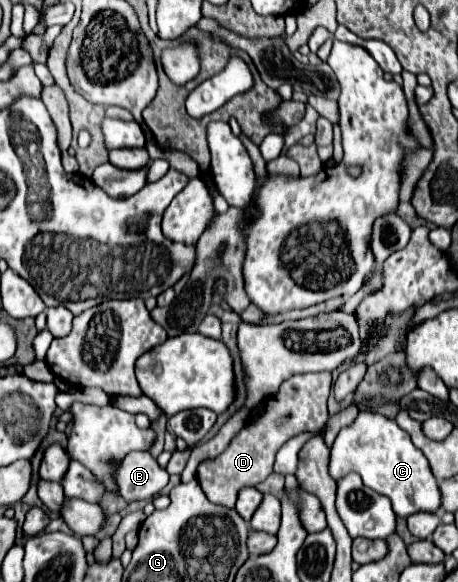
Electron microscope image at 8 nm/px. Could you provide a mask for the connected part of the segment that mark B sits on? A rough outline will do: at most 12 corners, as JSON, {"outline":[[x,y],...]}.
{"outline":[[149,452],[115,470],[127,504],[157,496],[169,472]]}

